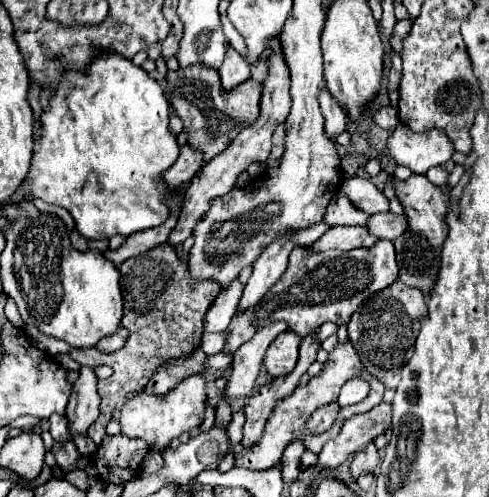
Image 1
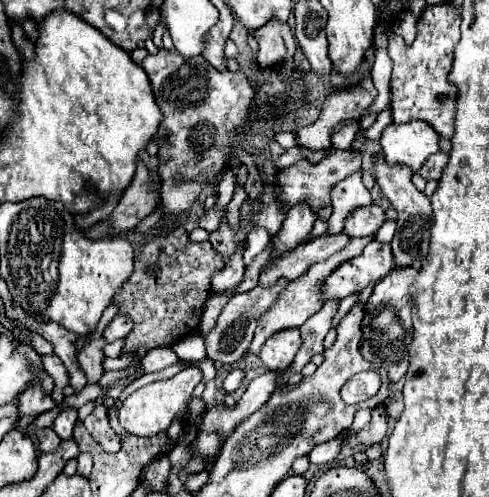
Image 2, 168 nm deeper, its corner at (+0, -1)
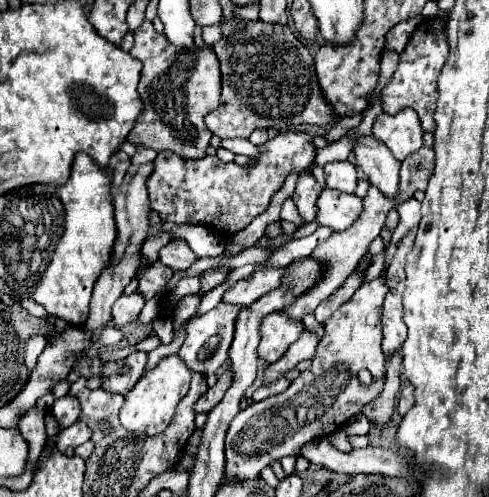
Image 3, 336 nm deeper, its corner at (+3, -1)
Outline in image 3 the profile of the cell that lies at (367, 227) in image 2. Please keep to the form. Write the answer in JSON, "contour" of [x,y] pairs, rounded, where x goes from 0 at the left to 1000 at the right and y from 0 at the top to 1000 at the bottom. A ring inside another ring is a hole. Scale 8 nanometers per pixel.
{"contour":[[[663,378],[646,402],[646,447],[679,463],[703,463],[728,447],[740,402],[724,390]]]}

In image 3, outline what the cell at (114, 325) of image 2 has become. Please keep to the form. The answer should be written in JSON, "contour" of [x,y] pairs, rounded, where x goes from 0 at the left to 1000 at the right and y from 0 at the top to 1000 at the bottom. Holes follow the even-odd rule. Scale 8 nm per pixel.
{"contour":[[[274,588],[266,596],[245,596],[229,620],[229,640],[237,656],[258,656],[266,652],[290,624],[294,600],[286,588]]]}

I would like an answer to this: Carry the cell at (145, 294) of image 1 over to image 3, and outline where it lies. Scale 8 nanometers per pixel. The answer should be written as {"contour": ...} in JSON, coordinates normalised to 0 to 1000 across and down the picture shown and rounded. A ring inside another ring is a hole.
{"contour":[[[319,527],[319,531],[311,531],[307,539],[286,543],[282,588],[286,588],[299,604],[307,604],[307,600],[315,600],[315,596],[323,596],[323,592],[335,588],[344,563],[348,563],[348,539],[335,535],[335,531],[327,531],[327,527]]]}

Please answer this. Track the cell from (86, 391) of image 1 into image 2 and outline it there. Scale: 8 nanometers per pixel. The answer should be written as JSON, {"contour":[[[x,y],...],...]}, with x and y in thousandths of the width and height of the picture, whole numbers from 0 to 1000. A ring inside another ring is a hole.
{"contour":[[[211,680],[207,684],[190,684],[178,696],[170,696],[170,704],[157,712],[157,732],[174,748],[178,773],[194,773],[207,761],[207,753],[211,753],[211,740],[207,740],[211,708],[207,708],[207,700],[215,692],[219,688]]]}

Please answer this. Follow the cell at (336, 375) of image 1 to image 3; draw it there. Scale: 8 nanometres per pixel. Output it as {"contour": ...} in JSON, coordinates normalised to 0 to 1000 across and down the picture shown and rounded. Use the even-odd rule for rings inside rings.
{"contour":[[[777,555],[740,571],[728,592],[695,616],[663,652],[663,676],[650,692],[638,736],[618,748],[585,789],[552,797],[536,809],[487,829],[462,869],[462,962],[519,962],[556,926],[573,926],[650,881],[695,865],[716,841],[765,805],[785,777],[785,712],[781,712],[781,608],[793,588],[789,559]],[[753,740],[765,769],[748,781],[732,765],[732,748]]]}

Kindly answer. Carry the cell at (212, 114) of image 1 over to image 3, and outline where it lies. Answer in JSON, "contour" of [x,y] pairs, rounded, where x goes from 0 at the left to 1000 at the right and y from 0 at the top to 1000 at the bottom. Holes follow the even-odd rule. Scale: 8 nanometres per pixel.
{"contour":[[[294,40],[290,52],[274,60],[274,97],[266,109],[294,129],[282,169],[294,217],[258,282],[319,306],[352,302],[380,322],[417,318],[434,278],[434,266],[425,266],[417,249],[417,233],[450,209],[450,133],[434,97],[364,97],[344,89],[344,76],[319,68],[311,44]]]}

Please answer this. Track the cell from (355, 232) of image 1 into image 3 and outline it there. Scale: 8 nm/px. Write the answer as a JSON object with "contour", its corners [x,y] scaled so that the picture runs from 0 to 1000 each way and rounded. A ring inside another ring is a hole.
{"contour":[[[552,539],[552,543],[540,543],[540,547],[519,547],[511,559],[487,563],[474,579],[466,579],[454,592],[454,608],[491,612],[495,620],[507,620],[519,604],[528,604],[544,588],[552,588],[556,579],[569,579],[577,555],[581,555],[581,539],[577,543]]]}

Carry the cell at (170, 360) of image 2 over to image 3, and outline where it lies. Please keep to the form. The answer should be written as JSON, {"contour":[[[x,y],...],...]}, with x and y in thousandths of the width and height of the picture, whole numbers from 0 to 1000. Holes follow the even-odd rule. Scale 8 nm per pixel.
{"contour":[[[270,708],[266,716],[241,728],[213,728],[204,736],[209,785],[229,793],[258,793],[258,781],[266,785],[282,769],[282,757],[294,748],[299,728],[299,708]]]}

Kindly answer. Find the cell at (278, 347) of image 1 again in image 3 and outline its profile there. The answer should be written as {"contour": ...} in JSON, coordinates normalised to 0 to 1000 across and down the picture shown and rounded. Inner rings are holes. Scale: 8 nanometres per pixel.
{"contour":[[[556,628],[532,652],[532,692],[528,716],[544,728],[564,728],[581,716],[581,708],[601,692],[622,664],[613,644],[585,636],[585,628]]]}

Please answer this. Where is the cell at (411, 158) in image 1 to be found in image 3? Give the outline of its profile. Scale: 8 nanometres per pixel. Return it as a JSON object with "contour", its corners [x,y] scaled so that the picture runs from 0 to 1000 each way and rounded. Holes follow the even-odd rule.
{"contour":[[[822,217],[810,229],[773,229],[761,270],[802,302],[814,326],[863,298],[863,258],[843,217]]]}

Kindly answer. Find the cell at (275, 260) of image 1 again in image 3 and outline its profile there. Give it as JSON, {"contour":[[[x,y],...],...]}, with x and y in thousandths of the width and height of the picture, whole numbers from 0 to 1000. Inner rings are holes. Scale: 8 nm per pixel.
{"contour":[[[626,342],[622,350],[613,350],[597,402],[601,402],[609,427],[622,443],[642,443],[642,435],[646,435],[646,394],[654,386],[658,386],[658,374],[646,366],[638,346]]]}

